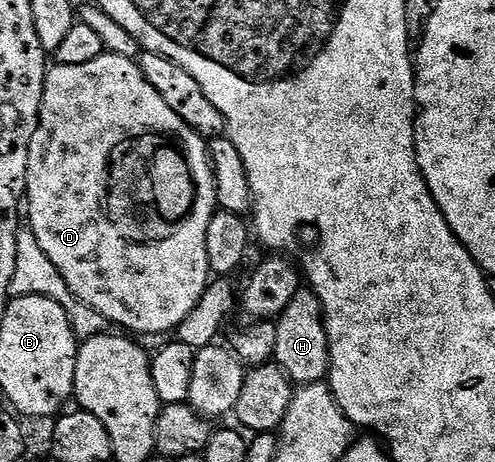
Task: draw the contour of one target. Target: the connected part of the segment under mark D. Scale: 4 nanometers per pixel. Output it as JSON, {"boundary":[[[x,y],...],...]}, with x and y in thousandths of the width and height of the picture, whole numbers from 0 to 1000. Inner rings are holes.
{"boundary":[[[281,165],[281,199],[232,199],[232,212],[228,212],[228,216],[224,216],[224,212],[220,212],[220,216],[196,216],[196,212],[204,212],[204,208],[168,208],[168,212],[192,212],[192,216],[168,216],[168,255],[139,255],[139,251],[152,251],[152,242],[147,242],[147,238],[164,238],[164,234],[156,234],[156,229],[160,229],[160,225],[164,225],[164,221],[152,221],[152,212],[147,212],[147,216],[143,216],[143,212],[147,212],[147,208],[123,208],[123,203],[111,203],[111,199],[103,199],[103,195],[99,195],[99,193],[97,193],[97,190],[95,190],[95,188],[89,188],[89,190],[87,190],[87,216],[85,216],[85,219],[83,219],[83,240],[81,240],[81,242],[79,242],[79,268],[77,268],[77,271],[75,271],[75,284],[73,284],[73,286],[71,286],[71,294],[69,294],[69,297],[67,297],[67,301],[65,301],[65,303],[63,303],[63,312],[61,312],[61,314],[59,314],[59,344],[57,344],[57,346],[55,346],[55,381],[53,381],[53,383],[51,383],[51,426],[48,426],[48,435],[51,435],[51,437],[53,437],[53,439],[55,439],[55,446],[57,446],[57,437],[59,437],[59,481],[55,481],[55,489],[57,489],[57,496],[63,496],[63,498],[67,498],[67,502],[69,502],[69,506],[71,506],[71,515],[73,515],[73,517],[75,517],[75,519],[77,519],[77,524],[79,524],[79,532],[81,532],[81,535],[83,535],[83,539],[85,539],[85,541],[87,541],[87,545],[91,545],[91,548],[93,548],[93,550],[95,550],[95,561],[97,561],[97,563],[103,563],[103,567],[105,567],[105,569],[107,569],[107,571],[111,571],[111,578],[115,578],[115,580],[117,580],[117,584],[119,584],[119,595],[123,595],[123,597],[127,597],[127,606],[131,606],[131,608],[133,608],[133,615],[135,615],[135,623],[139,623],[139,626],[141,626],[141,628],[143,628],[143,632],[145,632],[145,634],[147,634],[147,636],[149,636],[149,641],[152,641],[152,643],[156,643],[156,645],[158,645],[158,649],[160,649],[160,652],[166,652],[166,654],[168,654],[168,658],[172,658],[172,660],[176,660],[176,662],[182,662],[182,665],[184,665],[184,667],[188,667],[188,669],[190,669],[190,671],[192,671],[192,675],[194,675],[194,677],[196,677],[196,682],[198,682],[198,684],[202,684],[202,686],[204,686],[204,688],[206,688],[206,690],[208,690],[208,688],[210,688],[210,686],[212,686],[212,688],[214,688],[214,693],[216,693],[216,695],[220,695],[220,697],[230,697],[230,701],[232,701],[232,703],[236,703],[236,706],[230,706],[230,708],[236,708],[236,710],[242,710],[242,712],[244,712],[244,714],[246,714],[246,716],[253,716],[253,719],[267,719],[267,721],[269,721],[269,723],[271,723],[271,725],[277,725],[277,723],[333,723],[333,721],[337,721],[337,719],[339,719],[339,714],[349,714],[349,712],[354,712],[354,710],[356,710],[356,706],[366,706],[366,703],[370,703],[370,701],[372,701],[372,697],[374,697],[374,703],[376,703],[376,699],[380,699],[380,697],[382,697],[382,695],[384,695],[384,690],[388,690],[388,686],[390,686],[390,669],[392,669],[392,667],[394,667],[394,658],[402,658],[402,649],[404,649],[404,647],[406,647],[406,643],[408,643],[408,641],[410,641],[410,632],[412,632],[412,630],[414,630],[414,628],[416,628],[416,623],[420,623],[420,619],[422,619],[422,615],[424,615],[424,608],[426,608],[426,587],[424,587],[424,580],[422,580],[422,565],[420,565],[420,563],[418,563],[418,494],[420,494],[420,491],[422,491],[422,487],[424,487],[424,485],[426,485],[426,476],[428,476],[428,474],[430,474],[430,465],[432,465],[432,463],[436,463],[436,461],[438,461],[438,457],[440,457],[440,452],[442,452],[442,448],[440,448],[440,437],[438,437],[438,429],[436,429],[436,390],[434,390],[434,385],[432,385],[432,359],[430,359],[430,353],[426,353],[426,348],[424,348],[424,318],[422,318],[422,316],[420,316],[420,314],[418,314],[418,307],[416,307],[416,301],[412,301],[412,299],[408,299],[408,297],[406,297],[406,292],[404,292],[404,290],[398,290],[398,288],[394,288],[394,286],[392,286],[392,284],[390,284],[390,279],[388,279],[388,277],[384,277],[384,273],[380,273],[380,268],[378,268],[378,266],[374,266],[374,262],[372,262],[372,260],[370,260],[370,251],[354,251],[354,240],[352,240],[352,238],[349,238],[349,236],[345,236],[345,232],[343,232],[343,229],[339,229],[339,225],[337,225],[337,216],[329,216],[329,208],[321,208],[321,199],[313,199],[313,190],[305,190],[305,182],[297,182],[297,165]],[[244,273],[277,273],[277,277],[305,277],[305,281],[293,281],[293,286],[281,286],[281,290],[273,290],[273,294],[253,294],[253,299],[248,299],[248,303],[244,303],[244,307],[240,307],[240,312],[236,312],[236,316],[232,316],[232,320],[228,320],[228,338],[224,338],[224,294],[228,294],[228,290],[224,290],[224,281],[244,281]],[[366,312],[374,312],[374,320],[378,320],[378,338],[382,338],[382,351],[386,351],[386,364],[390,364],[390,372],[394,372],[394,381],[398,381],[398,403],[402,403],[402,407],[406,407],[406,411],[410,411],[410,416],[418,416],[418,407],[426,407],[426,429],[422,429],[422,433],[418,433],[418,429],[414,429],[414,437],[406,437],[406,433],[402,433],[402,437],[398,437],[398,455],[394,455],[394,459],[390,459],[390,463],[394,463],[394,468],[402,468],[402,472],[394,472],[394,476],[410,476],[410,481],[374,481],[374,506],[366,506],[366,511],[362,511],[362,515],[358,515],[358,519],[349,519],[349,524],[345,524],[345,532],[333,532],[333,528],[329,528],[329,537],[325,537],[325,532],[313,532],[313,537],[309,537],[309,545],[301,545],[301,519],[297,519],[297,515],[293,515],[293,511],[289,511],[289,502],[285,502],[285,498],[281,498],[281,481],[277,481],[277,472],[265,472],[265,468],[257,468],[257,472],[253,472],[253,468],[248,468],[248,463],[244,463],[244,459],[248,459],[248,450],[273,450],[273,446],[277,446],[277,429],[293,429],[293,424],[297,424],[297,420],[301,420],[301,398],[313,398],[313,394],[317,394],[317,390],[313,390],[313,385],[317,385],[317,381],[313,381],[313,368],[317,368],[317,338],[321,338],[321,333],[333,333],[333,325],[337,325],[337,333],[349,333],[349,329],[354,329],[354,325],[358,325],[358,320],[362,320],[362,316],[366,316]]]}

